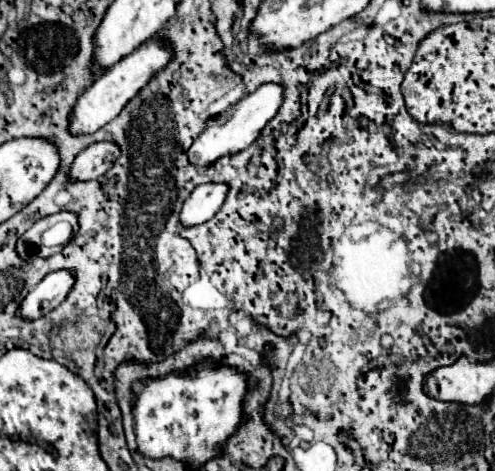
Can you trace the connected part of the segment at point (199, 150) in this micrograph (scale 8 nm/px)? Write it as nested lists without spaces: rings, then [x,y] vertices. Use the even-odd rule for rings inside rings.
[[[275,82],[261,84],[255,92],[247,94],[235,106],[231,106],[231,110],[225,116],[211,120],[207,130],[193,142],[193,146],[189,150],[189,162],[195,166],[213,164],[221,156],[231,156],[231,154],[247,148],[251,142],[255,142],[257,136],[261,134],[261,130],[265,128],[265,124],[277,116],[279,108],[283,104],[283,90],[285,88],[281,84],[275,84]]]

